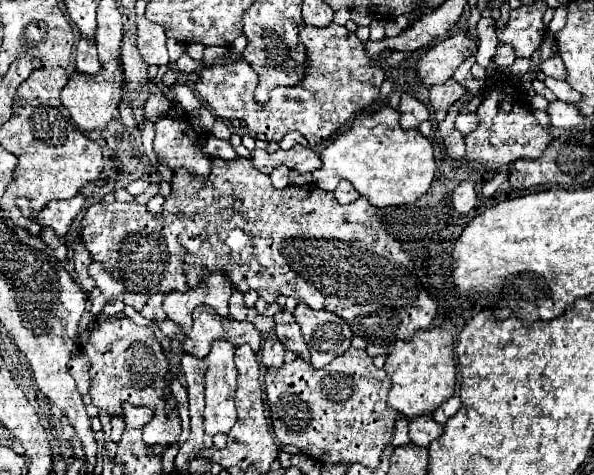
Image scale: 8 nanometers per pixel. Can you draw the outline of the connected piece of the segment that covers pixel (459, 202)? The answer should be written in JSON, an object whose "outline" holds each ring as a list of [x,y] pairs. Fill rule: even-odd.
{"outline":[[[462,182],[454,190],[454,208],[458,214],[466,216],[476,206],[476,190],[472,182]]]}

